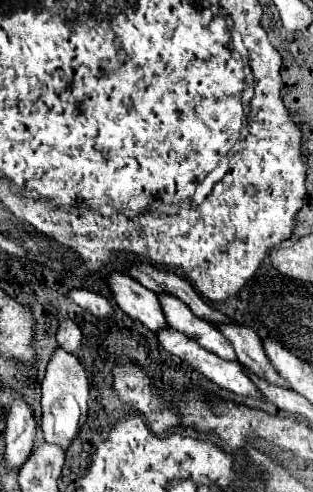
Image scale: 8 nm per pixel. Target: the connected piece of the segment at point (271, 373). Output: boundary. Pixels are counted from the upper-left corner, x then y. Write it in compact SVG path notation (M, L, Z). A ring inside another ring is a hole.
M219 325L219 329L221 329L221 333L231 341L231 345L233 345L233 349L235 349L235 353L237 353L237 361L239 361L243 367L247 367L253 375L257 375L257 377L269 381L271 385L291 389L291 387L287 387L287 381L273 369L269 357L265 355L265 349L263 349L261 339L257 337L257 333L255 333L251 327L245 327L245 325Z

